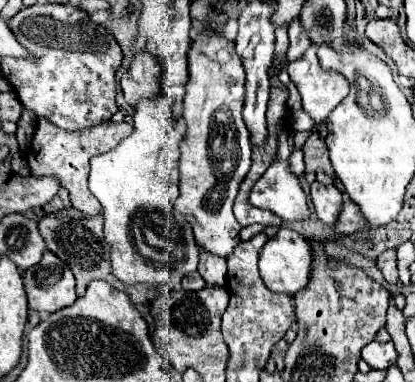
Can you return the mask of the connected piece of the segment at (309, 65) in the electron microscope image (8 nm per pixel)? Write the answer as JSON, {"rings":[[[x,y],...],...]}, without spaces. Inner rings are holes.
{"rings":[[[311,46],[299,60],[287,64],[287,70],[299,88],[303,110],[315,124],[325,124],[329,112],[349,94],[349,82],[339,72],[325,72],[315,52],[317,46]]]}

